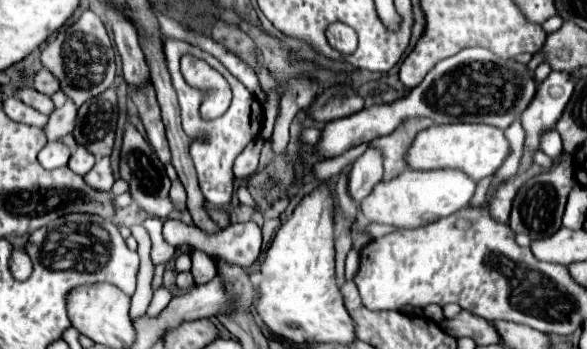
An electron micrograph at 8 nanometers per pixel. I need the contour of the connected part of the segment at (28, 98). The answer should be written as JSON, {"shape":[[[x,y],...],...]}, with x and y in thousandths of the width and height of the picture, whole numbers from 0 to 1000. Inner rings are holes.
{"shape":[[[37,249],[37,255],[31,261],[31,278],[34,278],[44,301],[51,301],[51,307],[58,307],[58,312],[65,312],[65,318],[78,324],[78,330],[85,330],[85,324],[92,318],[92,295],[89,295],[89,284],[85,284],[82,272],[65,266],[61,255]]]}

